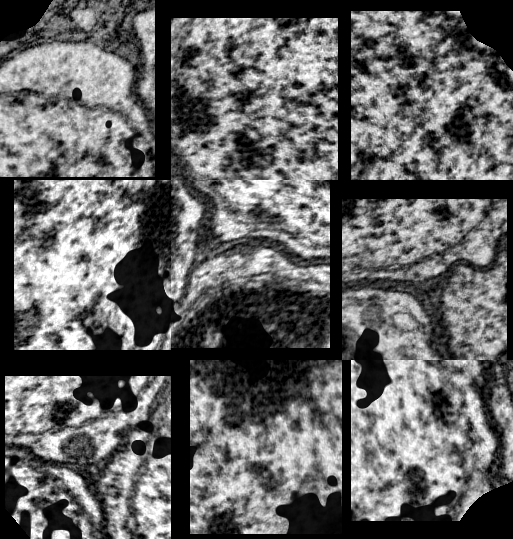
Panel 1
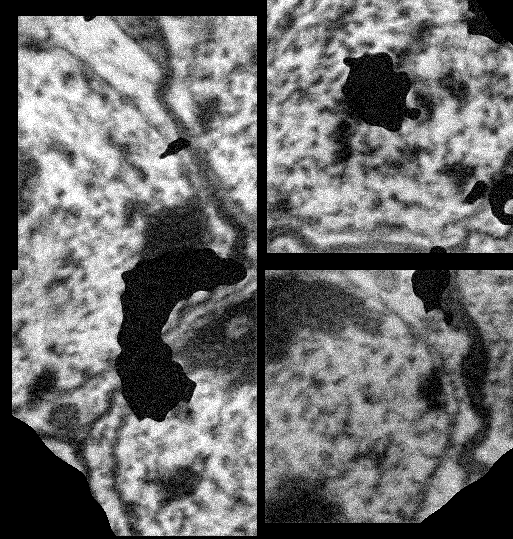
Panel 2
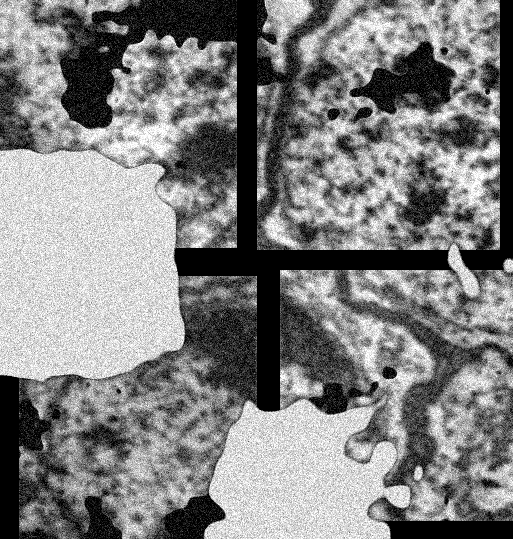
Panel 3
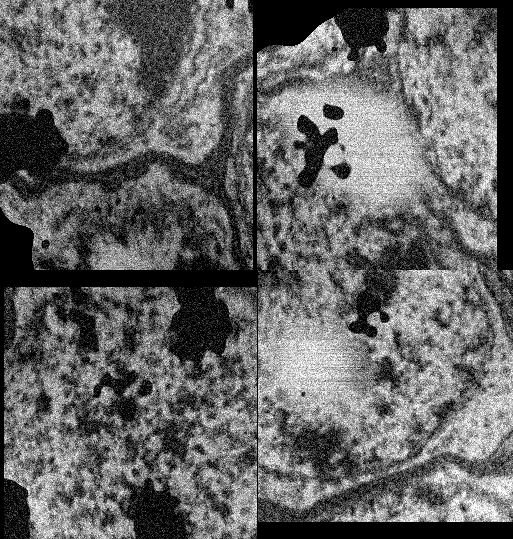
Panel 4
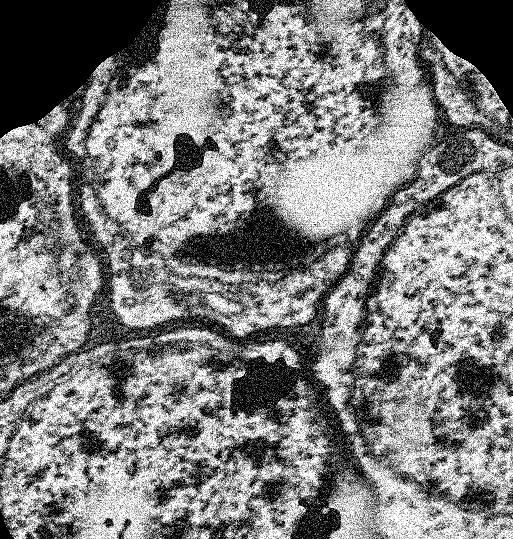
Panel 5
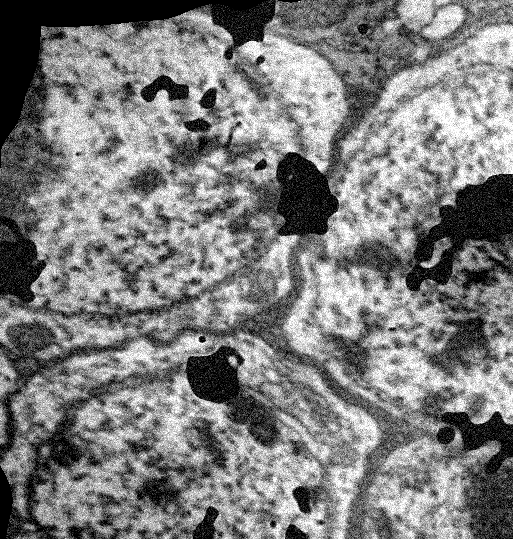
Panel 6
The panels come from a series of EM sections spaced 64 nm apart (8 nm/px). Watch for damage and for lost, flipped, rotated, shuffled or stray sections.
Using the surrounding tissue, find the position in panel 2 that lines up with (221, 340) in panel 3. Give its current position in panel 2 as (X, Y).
(223, 347)

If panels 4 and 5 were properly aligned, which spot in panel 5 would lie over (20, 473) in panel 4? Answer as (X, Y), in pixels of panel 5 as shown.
(99, 392)

